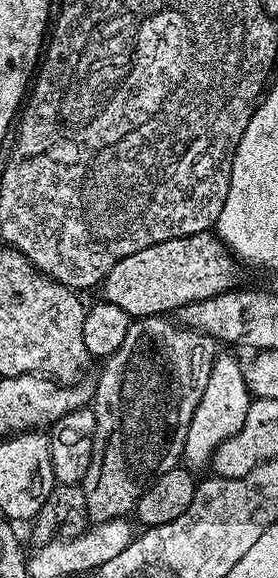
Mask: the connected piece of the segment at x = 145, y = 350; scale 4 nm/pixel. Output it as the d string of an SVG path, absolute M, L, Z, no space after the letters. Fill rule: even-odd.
M155 316L153 318L133 319L128 328L128 336L124 336L124 344L116 348L116 352L110 358L105 359L102 375L98 378L98 383L92 386L92 409L96 420L96 432L94 433L94 443L92 444L92 464L88 464L88 472L80 483L84 492L84 500L88 502L87 519L91 523L106 522L110 518L126 518L127 515L137 507L140 496L146 491L146 487L160 477L164 472L168 472L173 466L179 465L183 461L182 453L184 444L188 436L188 424L192 424L192 416L196 412L196 404L200 404L200 396L204 396L204 388L208 384L208 376L212 376L212 364L220 353L220 346L215 339L208 334L201 334L199 330L183 328L177 321L166 316Z

